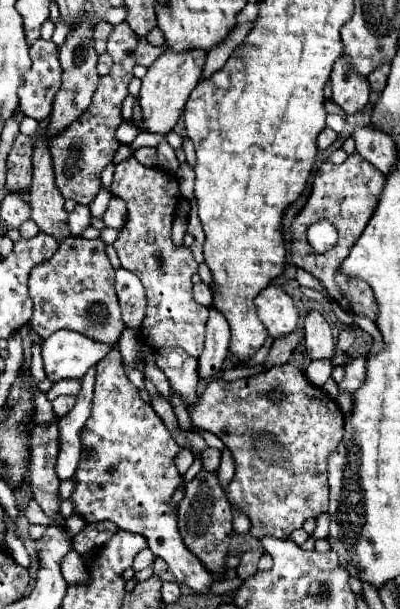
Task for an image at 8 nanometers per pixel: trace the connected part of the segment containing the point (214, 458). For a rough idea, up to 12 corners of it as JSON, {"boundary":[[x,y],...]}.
{"boundary":[[210,447],[202,451],[203,467],[215,471],[219,467],[221,451]]}

